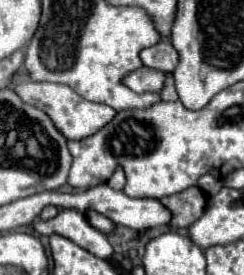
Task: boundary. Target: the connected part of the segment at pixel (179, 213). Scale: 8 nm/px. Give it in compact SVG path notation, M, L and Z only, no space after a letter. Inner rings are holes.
M190 187L174 197L166 197L162 199L162 203L172 211L172 227L182 229L182 227L190 227L202 213L206 207L206 195L198 189L198 187Z

